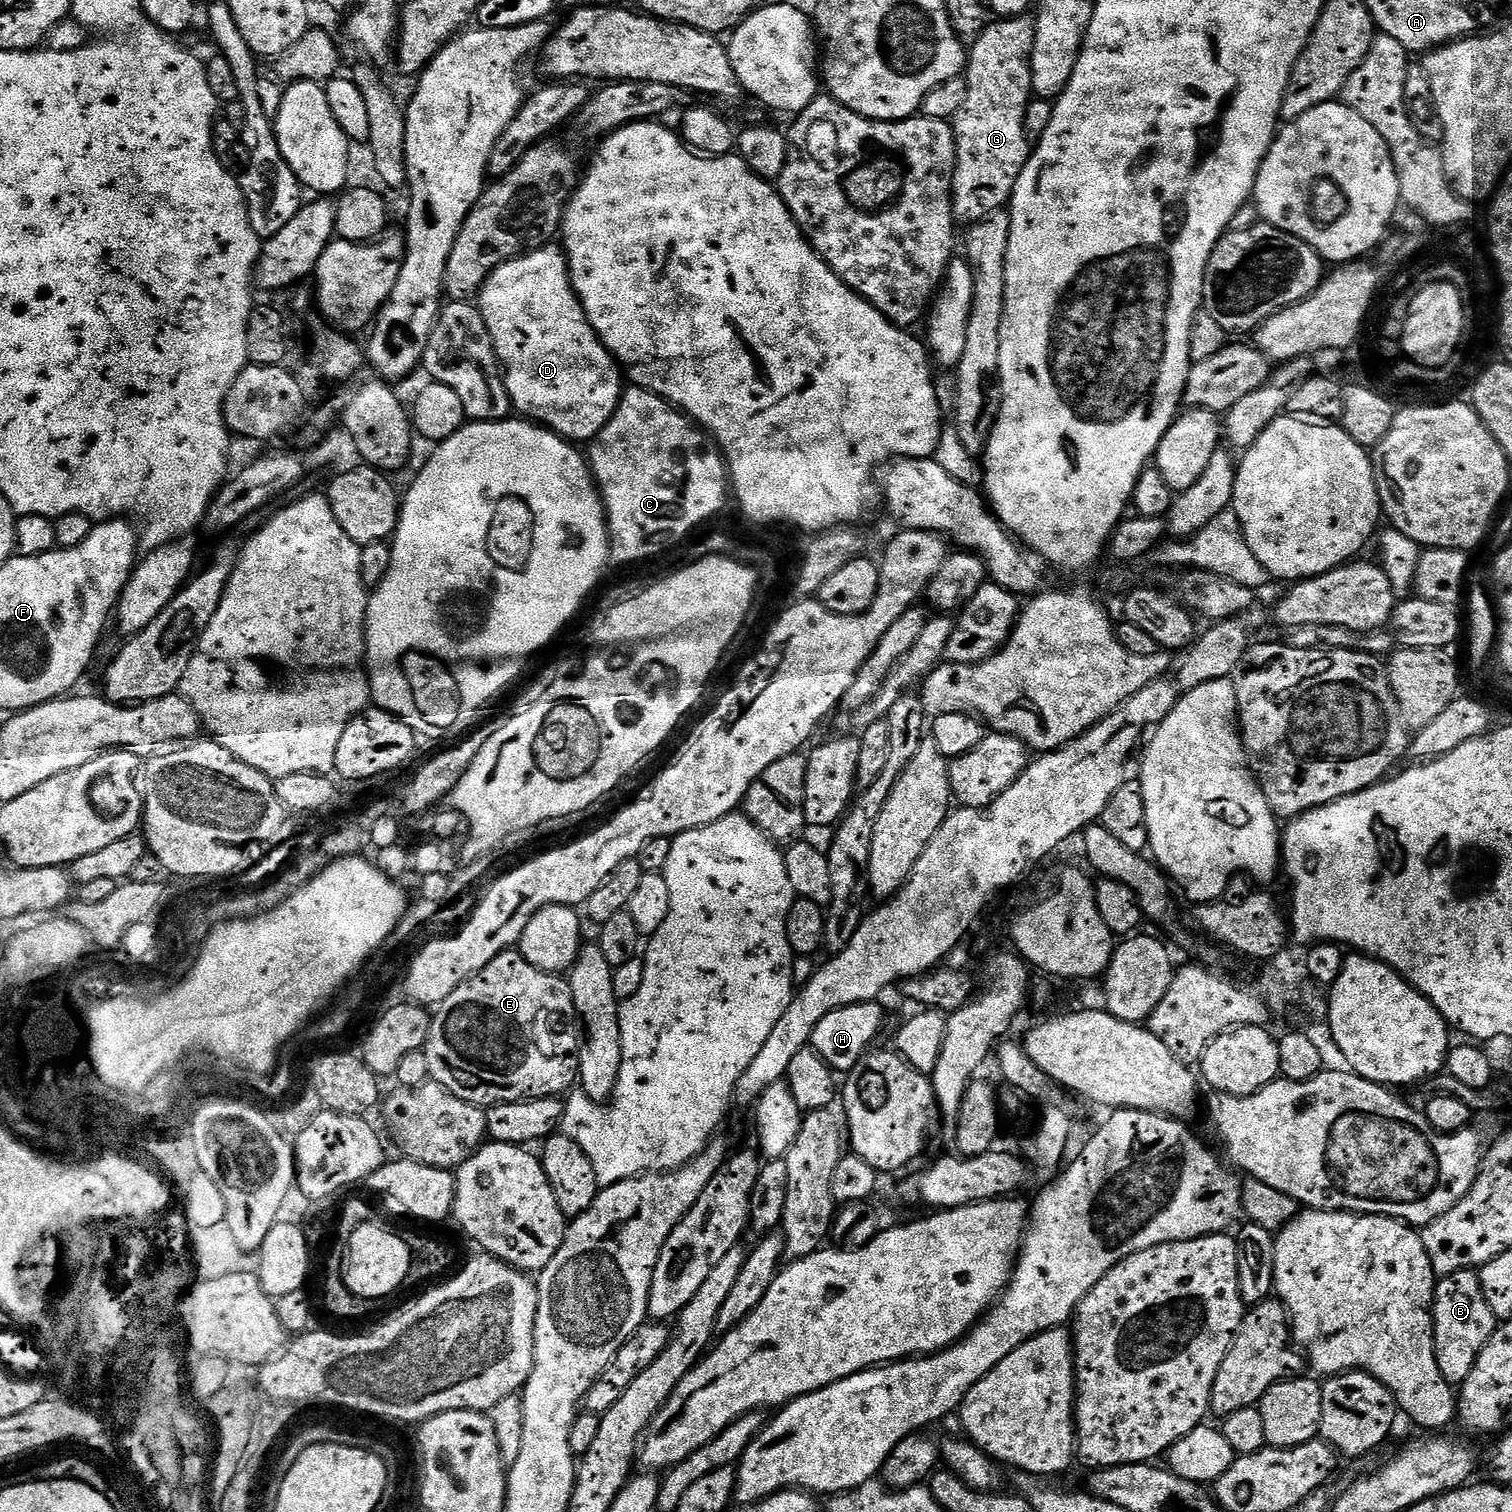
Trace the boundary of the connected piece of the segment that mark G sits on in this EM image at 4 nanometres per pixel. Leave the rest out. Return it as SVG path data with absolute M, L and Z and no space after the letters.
M1031 15L1010 16L1007 18L996 18L991 21L983 30L982 34L971 45L968 52L968 63L966 65L966 79L968 89L966 90L966 102L962 102L962 110L951 121L952 130L956 134L956 169L952 175L952 211L955 219L960 222L971 222L989 216L991 212L999 212L1012 199L1012 191L1022 174L1025 162L1030 155L1030 141L1024 133L1024 119L1026 118L1026 106L1028 101L1033 99L1032 91L1032 51L1034 50L1034 34L1036 33L1036 22Z

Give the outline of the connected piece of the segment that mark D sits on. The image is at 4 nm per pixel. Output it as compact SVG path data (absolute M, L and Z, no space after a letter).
M549 242L543 248L525 251L523 256L515 256L513 260L498 266L486 278L484 287L478 293L478 307L482 318L488 327L488 333L492 339L494 350L498 354L501 365L504 369L504 381L506 390L512 399L512 407L521 417L527 418L533 422L539 422L543 427L551 428L553 431L560 433L570 442L591 442L596 439L597 434L610 422L614 410L620 401L622 383L622 372L616 362L616 357L609 352L608 347L598 338L598 334L590 326L590 322L584 313L584 307L580 305L580 300L576 296L576 291L572 285L572 279L568 273L568 257L561 245L556 242Z

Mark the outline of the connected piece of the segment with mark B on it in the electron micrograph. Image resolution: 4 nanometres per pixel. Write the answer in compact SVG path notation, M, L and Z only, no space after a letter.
M1475 1271L1455 1272L1437 1283L1436 1296L1432 1300L1432 1325L1438 1370L1442 1370L1442 1378L1446 1378L1448 1384L1459 1386L1464 1383L1470 1370L1474 1370L1478 1354L1482 1354L1486 1342L1490 1342L1498 1327L1496 1316L1490 1306L1486 1306L1480 1277Z

